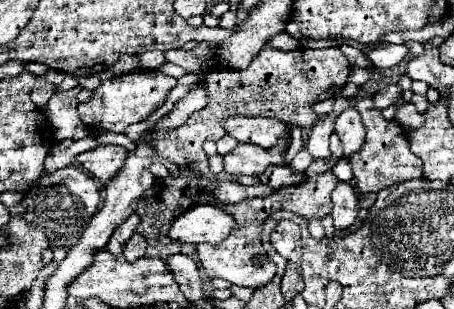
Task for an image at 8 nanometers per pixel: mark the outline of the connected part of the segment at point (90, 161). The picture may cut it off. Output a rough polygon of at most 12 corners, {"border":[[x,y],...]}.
{"border":[[100,145],[76,161],[106,185],[124,167],[128,151]]}

